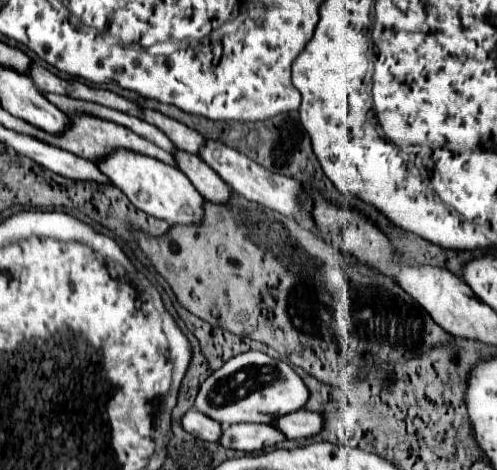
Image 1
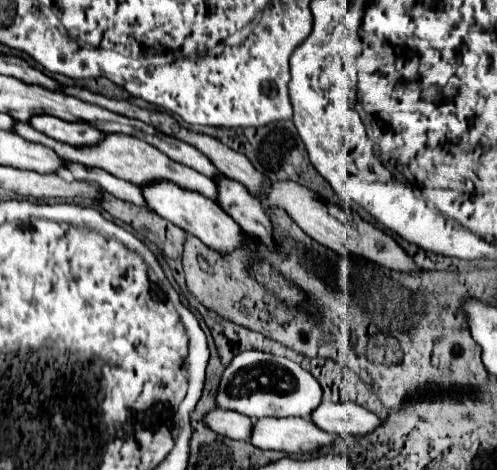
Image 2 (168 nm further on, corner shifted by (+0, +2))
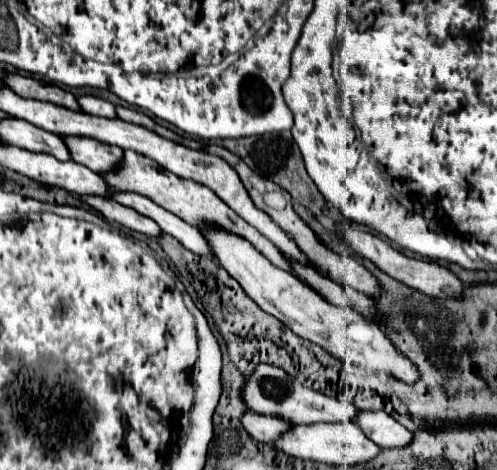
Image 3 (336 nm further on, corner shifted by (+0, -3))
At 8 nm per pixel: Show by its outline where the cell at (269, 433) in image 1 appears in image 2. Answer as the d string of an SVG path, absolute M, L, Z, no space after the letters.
M259 418L255 422L255 428L251 430L249 442L255 444L255 448L281 450L285 454L305 454L305 452L313 452L313 450L321 448L323 444L331 444L335 438L339 438L339 436L319 430L307 418Z

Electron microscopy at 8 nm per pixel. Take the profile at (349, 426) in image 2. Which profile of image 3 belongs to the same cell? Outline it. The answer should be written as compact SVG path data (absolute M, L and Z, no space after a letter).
M361 411L357 423L361 431L383 449L401 449L413 441L413 433L385 411Z

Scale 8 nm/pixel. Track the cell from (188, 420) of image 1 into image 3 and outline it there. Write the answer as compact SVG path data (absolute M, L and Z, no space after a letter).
M245 413L241 417L243 427L251 433L251 437L255 437L261 443L273 443L277 441L277 437L281 437L283 433L287 433L289 429L293 429L291 423L283 421L283 417L275 417L275 415L261 415L261 413Z

